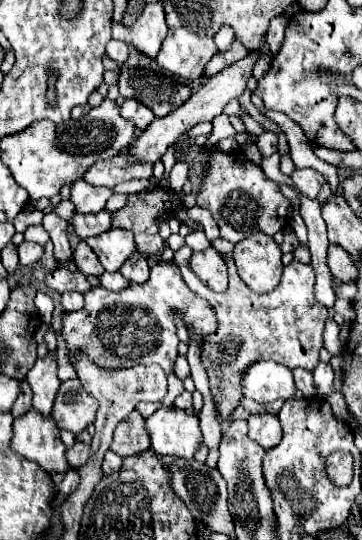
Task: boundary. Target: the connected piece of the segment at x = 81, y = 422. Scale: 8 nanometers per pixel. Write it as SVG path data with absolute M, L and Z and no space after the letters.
M78 379L62 383L60 393L56 395L54 407L52 407L52 417L56 419L60 429L72 431L74 435L84 431L88 423L94 421L96 407L98 403L88 397L86 389L80 385Z

